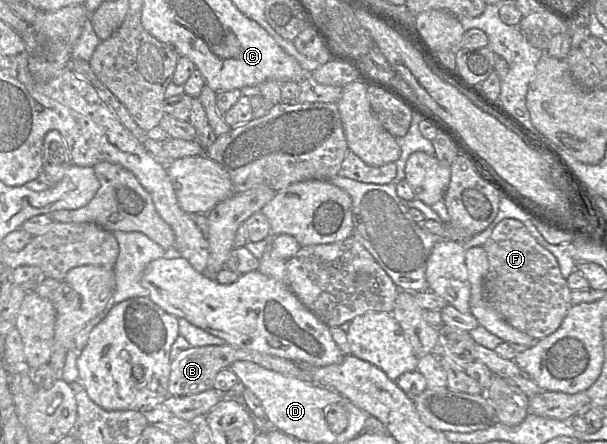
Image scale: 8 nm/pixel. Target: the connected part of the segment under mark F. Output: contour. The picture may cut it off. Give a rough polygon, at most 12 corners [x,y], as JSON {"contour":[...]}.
{"contour":[[517,219],[483,245],[485,297],[535,341],[570,310],[556,257]]}

